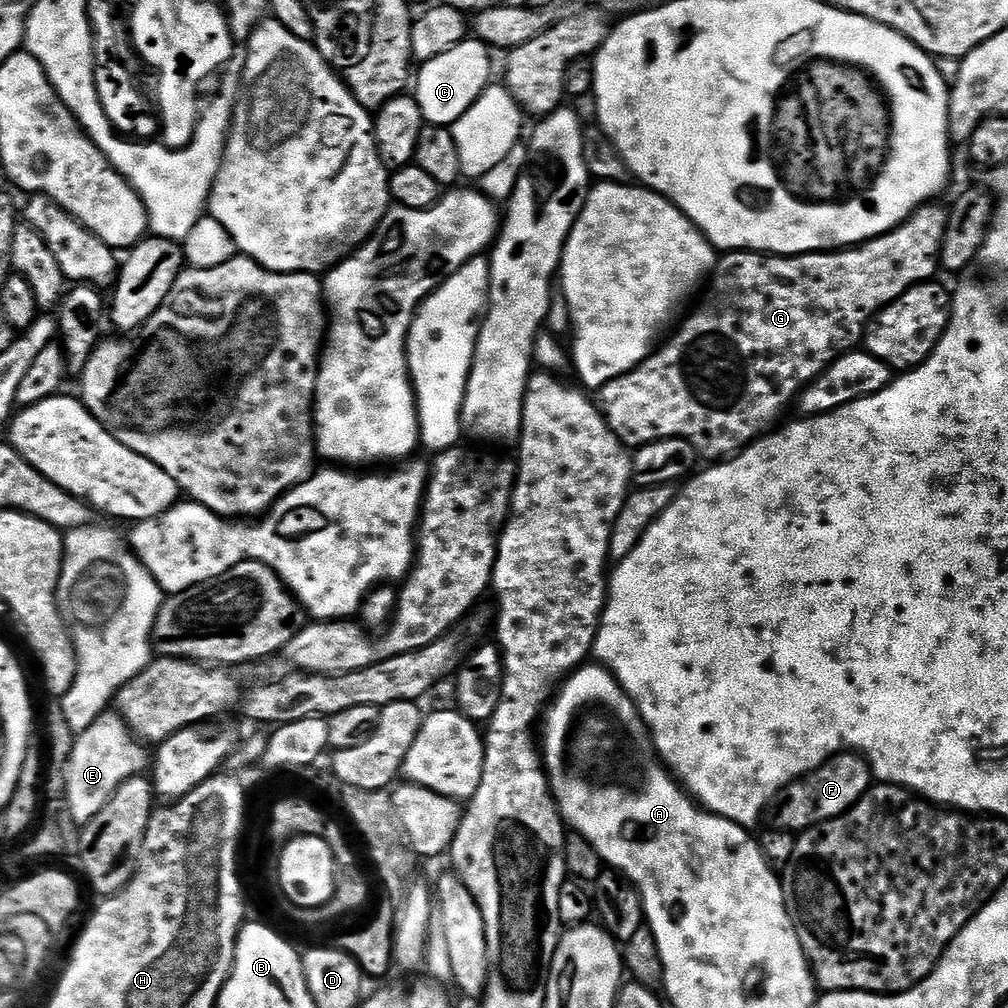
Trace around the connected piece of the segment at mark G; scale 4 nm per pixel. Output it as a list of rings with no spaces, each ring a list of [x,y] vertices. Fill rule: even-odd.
[[[929,202],[923,204],[909,220],[902,222],[894,230],[873,240],[867,240],[865,244],[858,244],[843,250],[806,252],[802,256],[777,256],[763,252],[732,250],[721,255],[714,269],[714,275],[707,285],[708,293],[705,294],[700,309],[677,330],[676,337],[665,348],[657,347],[652,355],[643,360],[634,371],[622,374],[599,388],[598,407],[600,413],[604,415],[604,421],[608,423],[612,433],[632,450],[641,448],[642,445],[650,442],[678,438],[687,442],[699,455],[701,452],[708,462],[716,462],[747,448],[761,436],[773,431],[772,423],[783,414],[784,407],[791,400],[793,403],[799,397],[804,385],[811,384],[813,380],[818,379],[835,362],[838,354],[853,351],[863,341],[868,322],[877,312],[880,312],[888,304],[894,303],[899,296],[906,294],[906,290],[910,290],[915,284],[931,281],[935,277],[932,275],[938,272],[940,247],[944,241],[947,225],[948,208],[945,205],[940,205],[940,202]]]

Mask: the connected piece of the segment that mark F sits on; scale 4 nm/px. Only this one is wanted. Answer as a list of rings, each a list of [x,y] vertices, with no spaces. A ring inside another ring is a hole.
[[[837,752],[835,756],[832,756],[822,766],[818,766],[803,780],[795,780],[793,784],[787,784],[768,804],[762,816],[763,823],[768,828],[777,828],[783,832],[802,833],[808,828],[818,826],[822,822],[830,822],[834,818],[846,814],[846,810],[854,807],[868,793],[869,788],[873,787],[873,784],[872,771],[868,769],[868,762],[863,756],[855,752]]]

